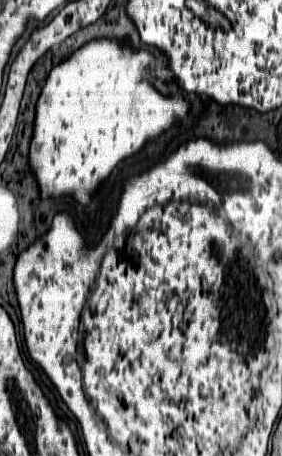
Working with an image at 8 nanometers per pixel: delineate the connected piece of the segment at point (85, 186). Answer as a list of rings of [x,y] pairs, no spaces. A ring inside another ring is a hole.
[[[92,40],[75,51],[73,58],[55,66],[41,90],[35,112],[35,130],[29,148],[29,164],[37,176],[41,196],[71,194],[81,204],[89,204],[97,186],[117,168],[117,164],[145,146],[149,138],[165,132],[173,122],[183,120],[189,104],[181,96],[161,96],[143,80],[143,66],[151,62],[151,54],[135,52],[131,46],[119,46],[117,40]]]

